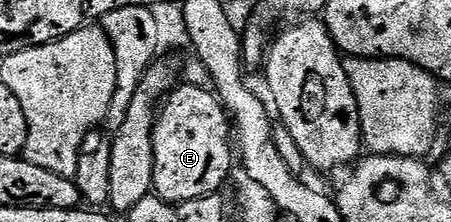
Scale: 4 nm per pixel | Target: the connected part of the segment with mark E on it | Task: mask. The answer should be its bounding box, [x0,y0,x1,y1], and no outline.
[153,84,235,206]

